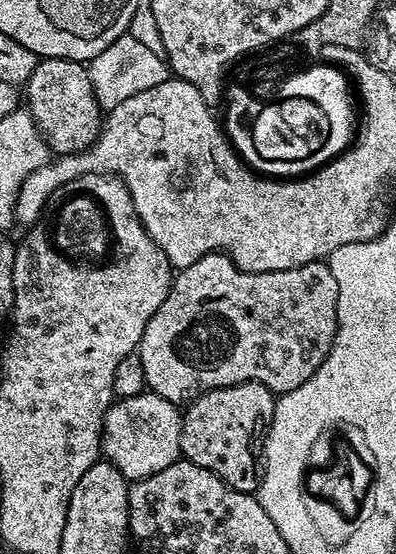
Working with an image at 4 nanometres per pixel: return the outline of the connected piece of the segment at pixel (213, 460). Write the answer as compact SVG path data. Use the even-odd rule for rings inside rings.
M245 382L201 394L185 407L182 416L181 457L208 468L224 484L254 494L262 482L266 429L274 419L276 395L264 384Z

